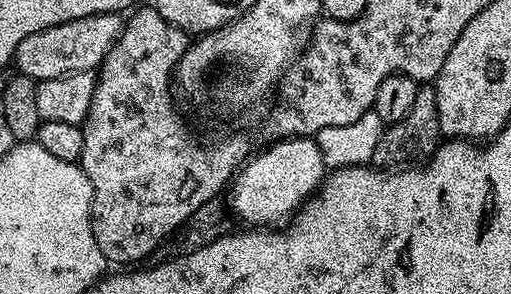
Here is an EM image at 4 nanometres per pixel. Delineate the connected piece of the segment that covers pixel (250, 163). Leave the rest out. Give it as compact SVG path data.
M314 138L280 139L270 145L260 155L255 153L248 158L229 187L231 207L247 225L279 225L290 220L325 178L323 158Z

